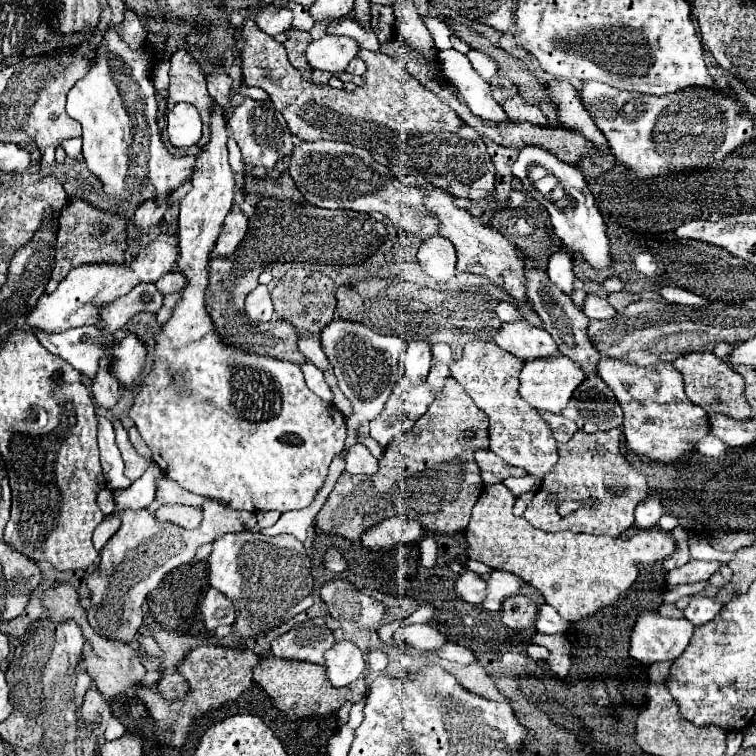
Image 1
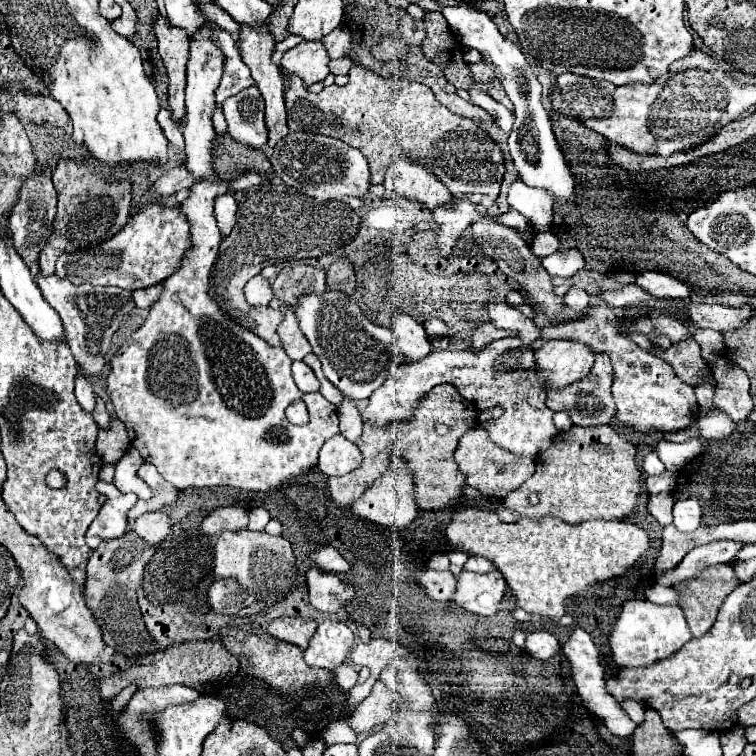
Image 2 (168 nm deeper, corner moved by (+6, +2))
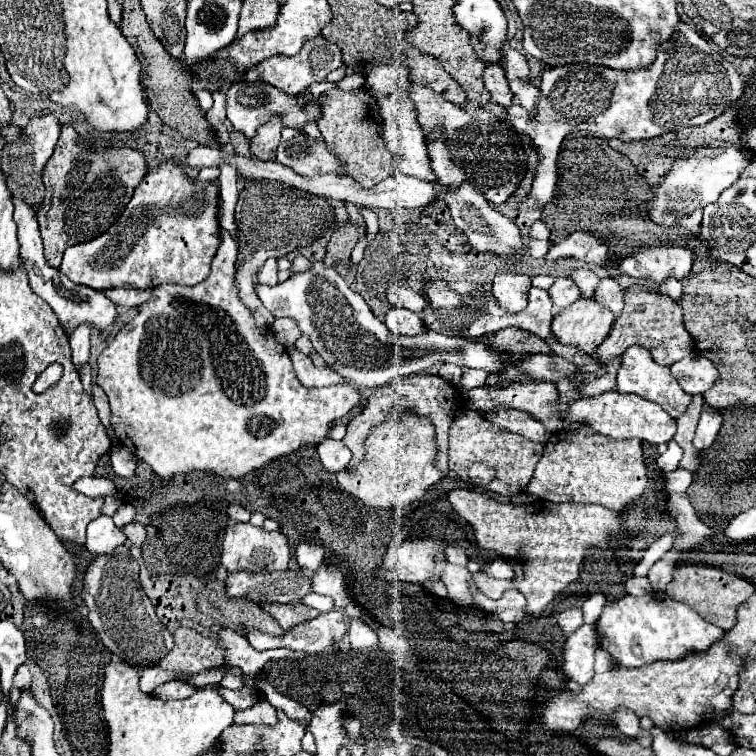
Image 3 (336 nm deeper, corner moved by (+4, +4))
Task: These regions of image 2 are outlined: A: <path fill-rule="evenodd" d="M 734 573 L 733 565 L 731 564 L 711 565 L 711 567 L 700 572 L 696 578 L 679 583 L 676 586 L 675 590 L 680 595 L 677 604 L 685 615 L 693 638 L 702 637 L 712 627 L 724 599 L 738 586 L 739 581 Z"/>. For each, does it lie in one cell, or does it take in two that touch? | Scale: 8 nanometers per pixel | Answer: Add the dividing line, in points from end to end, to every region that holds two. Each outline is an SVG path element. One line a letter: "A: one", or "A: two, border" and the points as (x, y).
A: one

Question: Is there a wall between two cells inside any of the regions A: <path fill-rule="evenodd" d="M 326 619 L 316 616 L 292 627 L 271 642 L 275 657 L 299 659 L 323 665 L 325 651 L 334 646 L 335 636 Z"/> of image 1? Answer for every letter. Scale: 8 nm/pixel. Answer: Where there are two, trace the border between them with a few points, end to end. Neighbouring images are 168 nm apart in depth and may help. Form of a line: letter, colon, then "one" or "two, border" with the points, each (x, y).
A: one

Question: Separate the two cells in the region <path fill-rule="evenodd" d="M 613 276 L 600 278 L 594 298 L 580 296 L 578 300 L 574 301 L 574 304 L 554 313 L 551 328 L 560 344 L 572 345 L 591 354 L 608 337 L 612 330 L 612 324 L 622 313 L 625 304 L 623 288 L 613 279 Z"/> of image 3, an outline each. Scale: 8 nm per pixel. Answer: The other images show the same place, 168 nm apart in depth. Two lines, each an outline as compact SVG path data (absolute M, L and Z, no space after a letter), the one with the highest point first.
M613 276L601 277L594 298L606 306L615 316L620 316L624 306L623 288L613 279Z
M580 296L578 300L574 301L574 304L554 313L551 328L560 344L572 345L591 354L608 337L616 318L617 316L612 311L598 303L595 298Z

